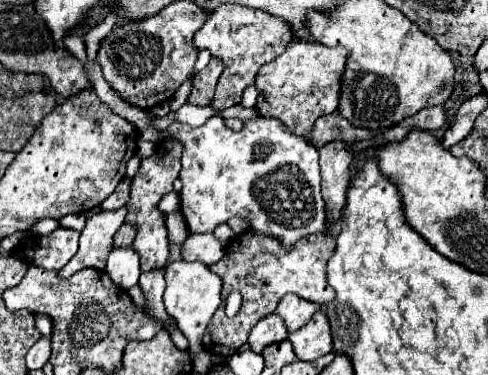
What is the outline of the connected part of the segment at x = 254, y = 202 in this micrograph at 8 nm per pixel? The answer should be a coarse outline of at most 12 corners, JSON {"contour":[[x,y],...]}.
{"contour":[[221,115],[183,143],[191,233],[241,215],[291,247],[323,233],[319,153],[279,119]]}

